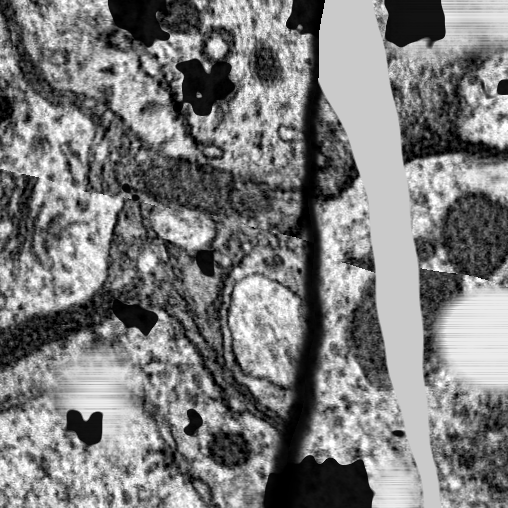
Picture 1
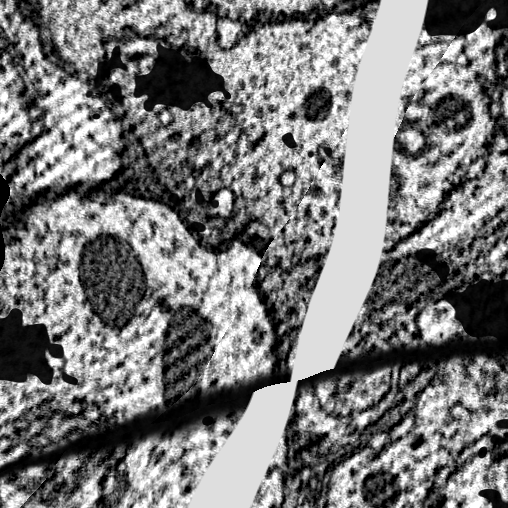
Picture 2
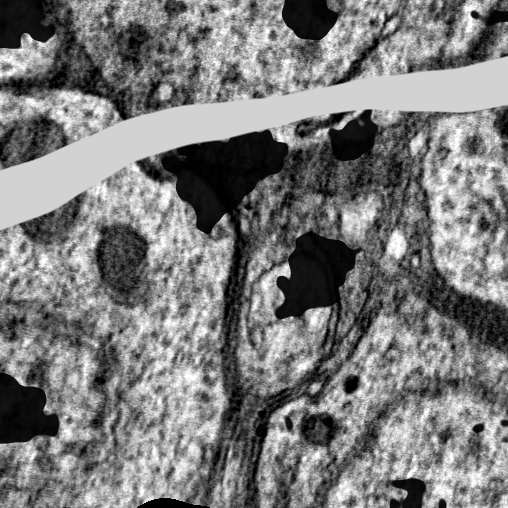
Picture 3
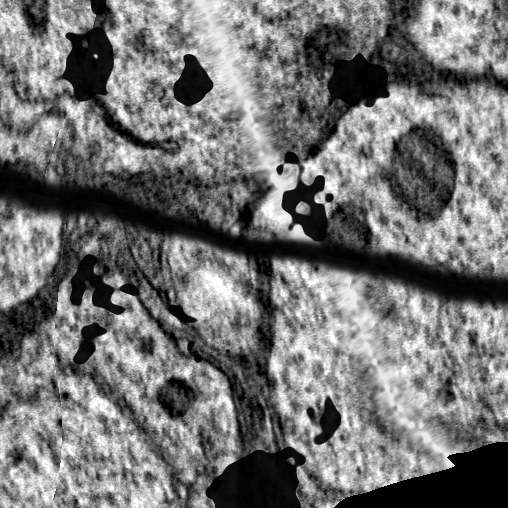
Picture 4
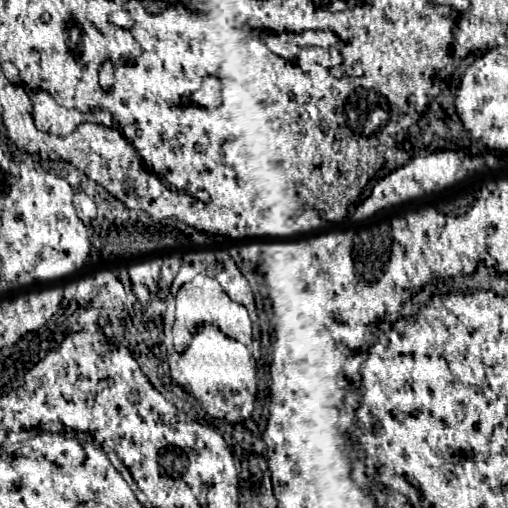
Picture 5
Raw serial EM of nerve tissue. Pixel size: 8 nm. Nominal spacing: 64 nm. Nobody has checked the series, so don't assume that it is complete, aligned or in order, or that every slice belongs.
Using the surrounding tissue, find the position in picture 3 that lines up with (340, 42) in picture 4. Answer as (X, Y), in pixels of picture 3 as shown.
(117, 41)

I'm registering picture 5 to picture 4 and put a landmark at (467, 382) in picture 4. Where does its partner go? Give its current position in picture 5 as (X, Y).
(469, 464)

